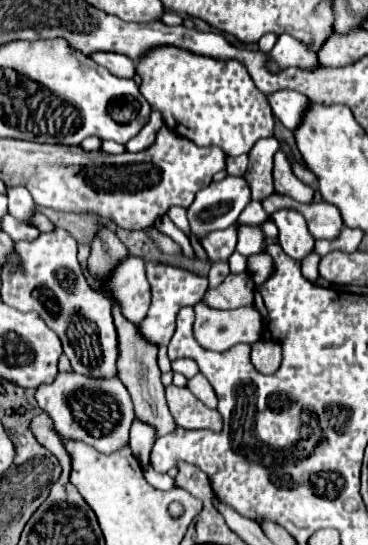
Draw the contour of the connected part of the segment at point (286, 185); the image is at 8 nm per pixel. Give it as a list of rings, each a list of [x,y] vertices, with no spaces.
[[[278,152],[274,156],[274,188],[278,194],[286,194],[298,202],[312,202],[314,200],[314,190],[308,184],[300,182],[292,174],[284,152]]]

